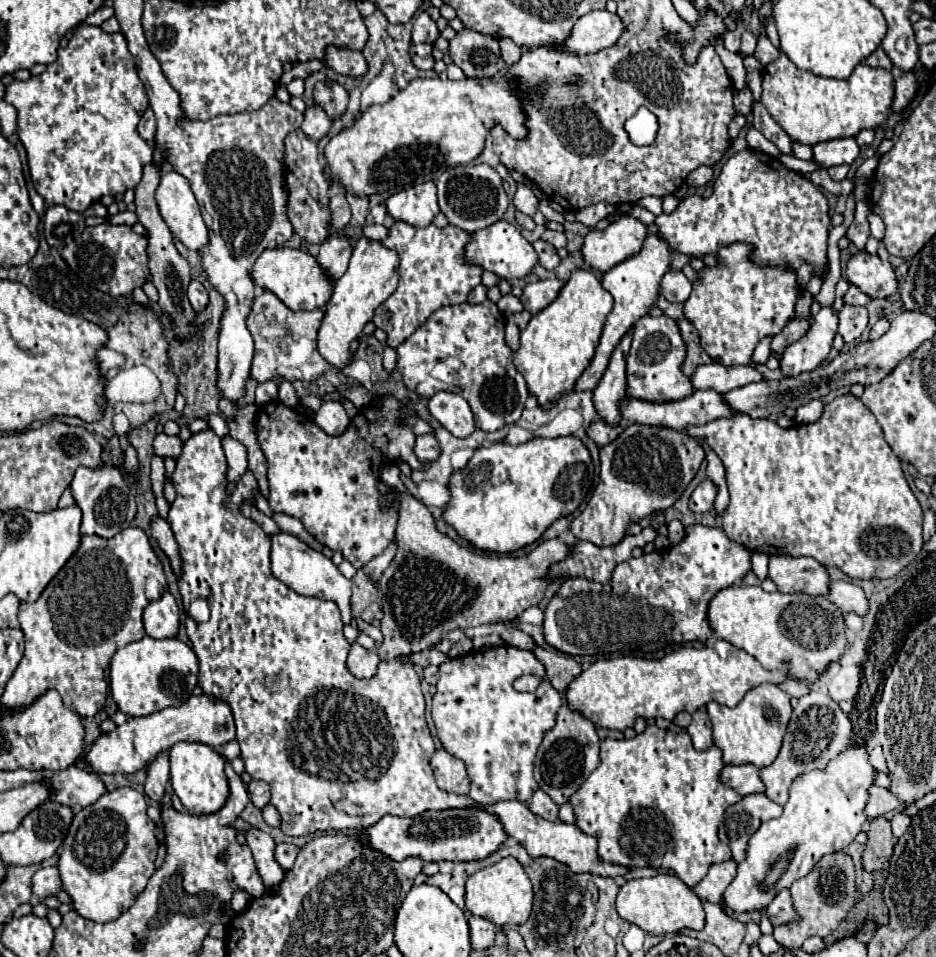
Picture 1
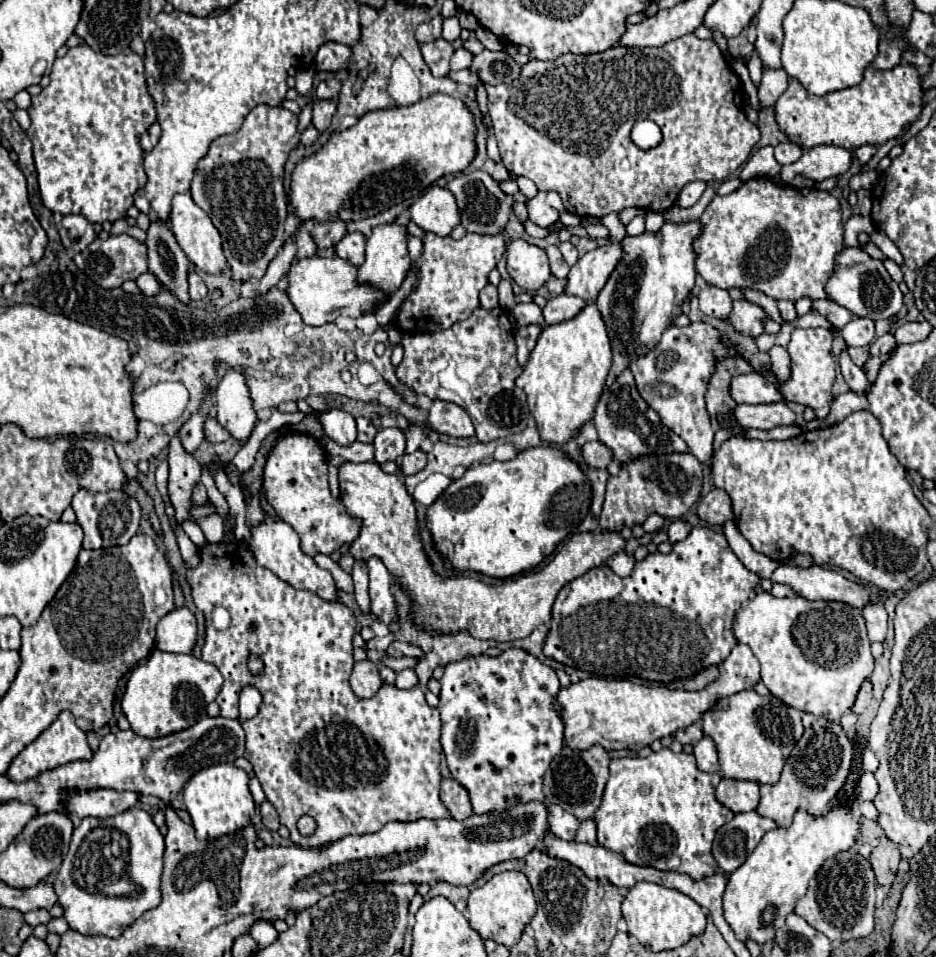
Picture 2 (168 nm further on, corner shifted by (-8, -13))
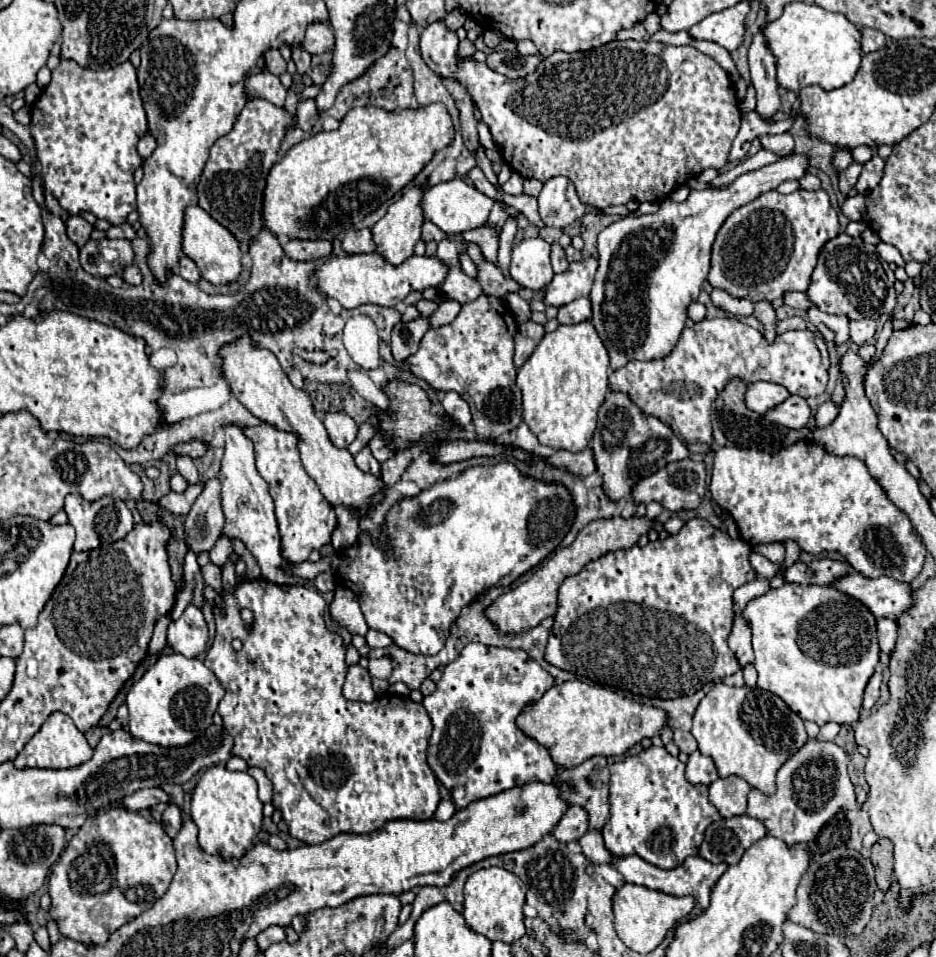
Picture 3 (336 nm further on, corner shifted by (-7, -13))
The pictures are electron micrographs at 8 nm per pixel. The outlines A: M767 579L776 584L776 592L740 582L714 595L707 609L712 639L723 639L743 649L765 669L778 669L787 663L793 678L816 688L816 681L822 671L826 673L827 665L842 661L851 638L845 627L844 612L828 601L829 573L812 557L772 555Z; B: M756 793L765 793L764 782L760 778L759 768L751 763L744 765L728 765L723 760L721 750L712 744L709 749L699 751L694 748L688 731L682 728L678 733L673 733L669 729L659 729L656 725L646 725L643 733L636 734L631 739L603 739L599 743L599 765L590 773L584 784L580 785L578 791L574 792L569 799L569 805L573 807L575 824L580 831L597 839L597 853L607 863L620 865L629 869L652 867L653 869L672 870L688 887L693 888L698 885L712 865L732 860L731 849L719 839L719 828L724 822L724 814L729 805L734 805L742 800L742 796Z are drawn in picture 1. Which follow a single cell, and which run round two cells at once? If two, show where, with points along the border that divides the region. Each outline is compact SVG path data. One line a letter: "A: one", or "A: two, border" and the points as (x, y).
A: two, border (777, 590), (787, 593), (804, 592), (810, 595), (826, 596)
B: two, border (725, 764), (719, 773), (719, 778), (741, 796)

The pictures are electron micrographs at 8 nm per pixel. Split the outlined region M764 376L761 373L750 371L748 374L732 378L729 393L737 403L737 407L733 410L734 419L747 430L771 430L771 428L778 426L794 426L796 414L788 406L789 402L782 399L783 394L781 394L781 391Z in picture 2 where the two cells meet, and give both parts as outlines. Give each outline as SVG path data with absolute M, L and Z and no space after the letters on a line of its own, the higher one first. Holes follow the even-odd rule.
M750 371L748 374L734 376L729 393L737 404L762 405L775 404L783 400L783 394L764 377L765 375Z
M787 400L775 404L737 404L733 410L733 417L747 430L771 430L778 426L794 426L796 414L788 404Z

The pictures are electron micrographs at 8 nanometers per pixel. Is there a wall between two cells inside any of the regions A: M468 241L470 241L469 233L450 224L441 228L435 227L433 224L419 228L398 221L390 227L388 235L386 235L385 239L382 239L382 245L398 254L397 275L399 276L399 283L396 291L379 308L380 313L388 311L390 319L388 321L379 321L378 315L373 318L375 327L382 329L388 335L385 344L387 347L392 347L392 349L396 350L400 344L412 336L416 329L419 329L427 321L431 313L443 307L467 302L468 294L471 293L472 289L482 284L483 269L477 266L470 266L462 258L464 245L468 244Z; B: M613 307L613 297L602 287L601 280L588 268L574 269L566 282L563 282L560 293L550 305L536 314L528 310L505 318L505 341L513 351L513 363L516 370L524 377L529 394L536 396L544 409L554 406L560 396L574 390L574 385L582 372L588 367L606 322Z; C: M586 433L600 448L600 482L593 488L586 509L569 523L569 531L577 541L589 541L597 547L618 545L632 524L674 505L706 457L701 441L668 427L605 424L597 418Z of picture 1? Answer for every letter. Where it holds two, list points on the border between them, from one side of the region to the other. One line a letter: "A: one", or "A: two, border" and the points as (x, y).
A: one
B: two, border (532, 314), (527, 325), (521, 331), (519, 344), (514, 352)
C: two, border (624, 424), (621, 432), (600, 448)

